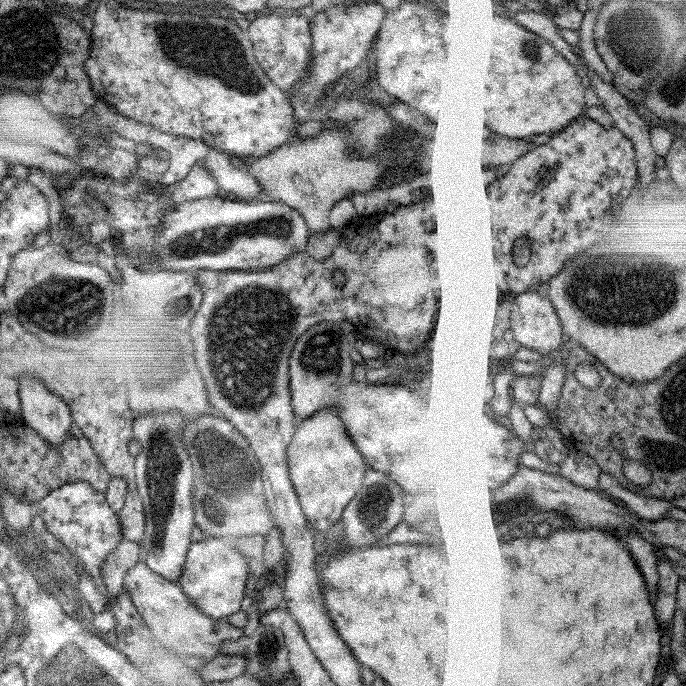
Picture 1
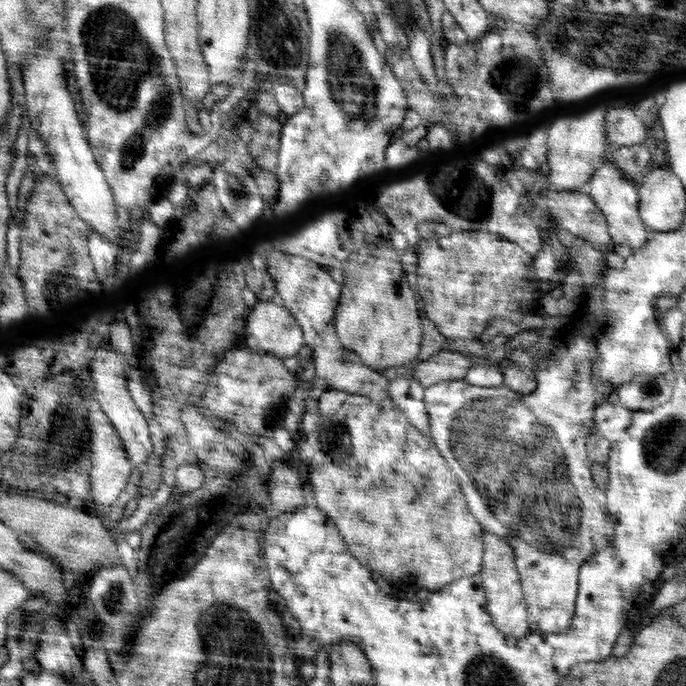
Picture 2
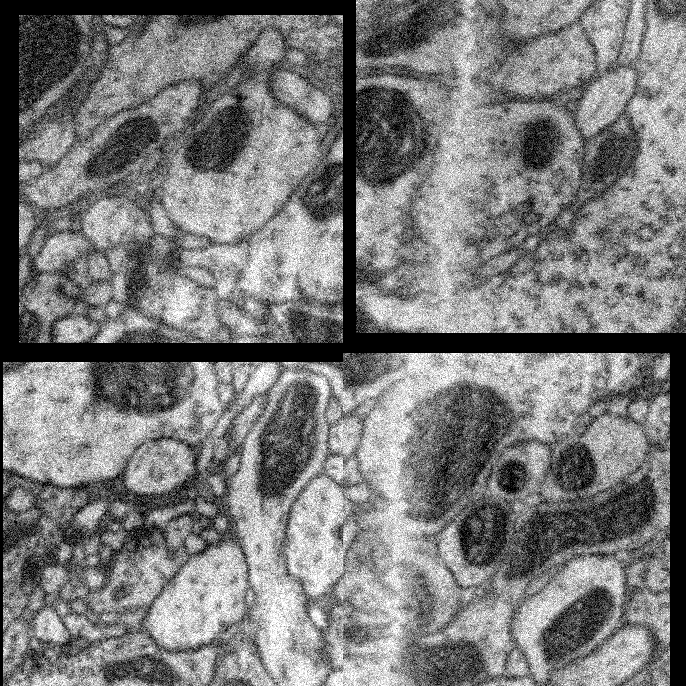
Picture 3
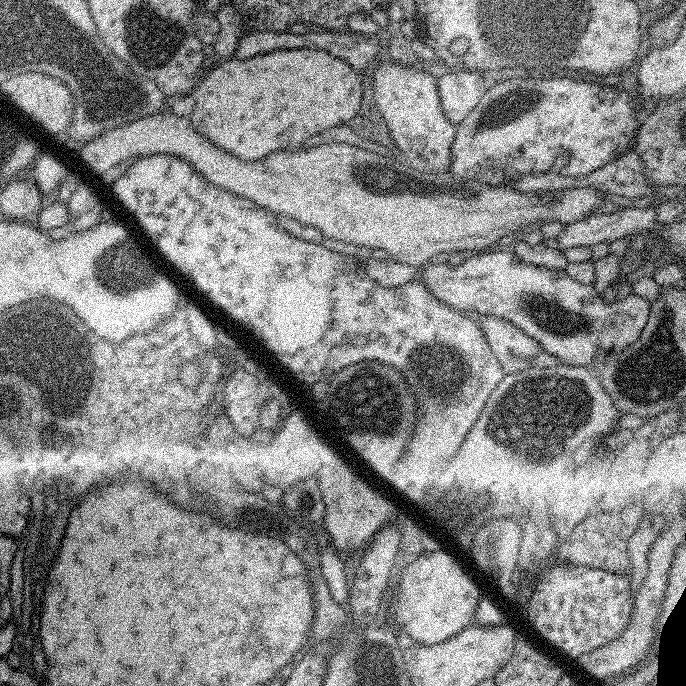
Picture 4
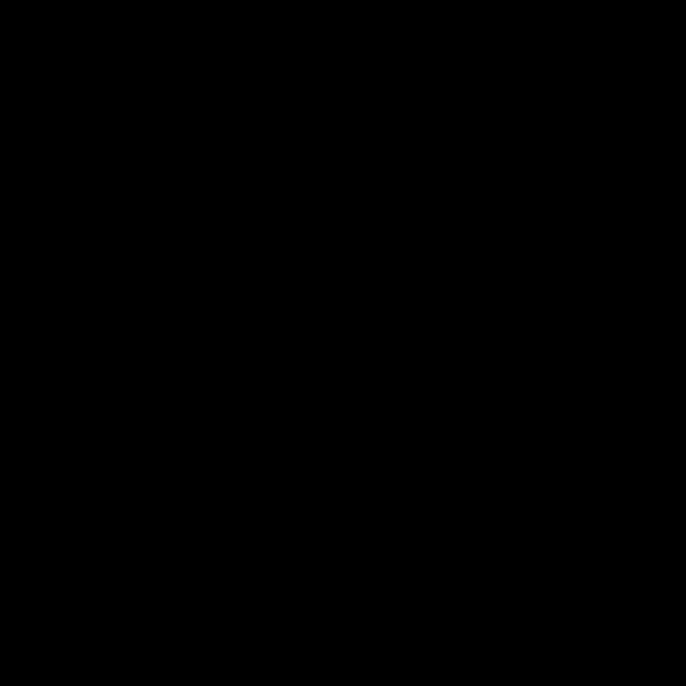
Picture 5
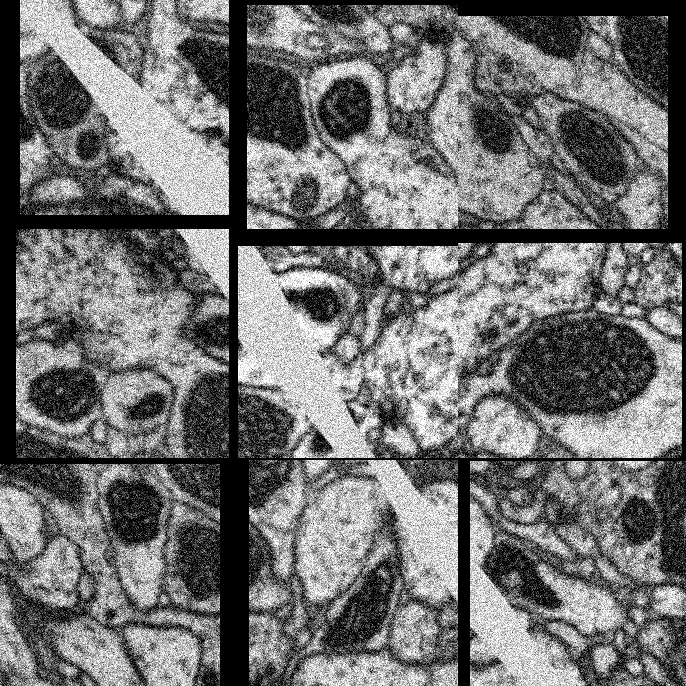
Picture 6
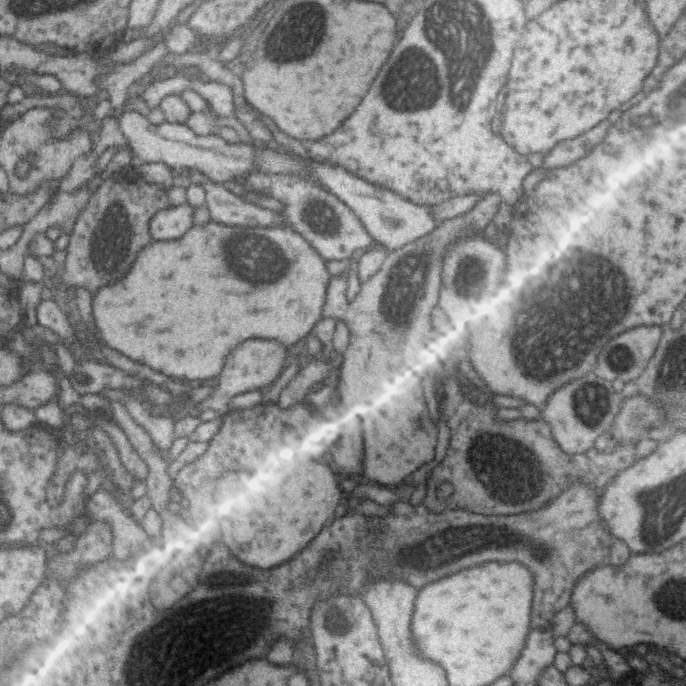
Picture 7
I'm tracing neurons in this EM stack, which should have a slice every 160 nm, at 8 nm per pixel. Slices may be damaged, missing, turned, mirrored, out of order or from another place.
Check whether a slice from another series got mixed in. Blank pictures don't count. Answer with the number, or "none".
2

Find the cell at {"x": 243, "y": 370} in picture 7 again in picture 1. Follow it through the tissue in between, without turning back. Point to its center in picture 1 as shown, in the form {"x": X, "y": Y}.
{"x": 533, "y": 320}

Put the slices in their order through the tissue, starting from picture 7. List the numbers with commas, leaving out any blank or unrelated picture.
7, 3, 6, 1, 4

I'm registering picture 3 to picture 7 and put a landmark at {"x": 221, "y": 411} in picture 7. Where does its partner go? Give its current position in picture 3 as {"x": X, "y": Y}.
{"x": 116, "y": 522}

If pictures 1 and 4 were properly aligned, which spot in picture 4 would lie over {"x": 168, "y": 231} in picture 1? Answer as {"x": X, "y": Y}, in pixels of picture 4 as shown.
{"x": 543, "y": 290}

